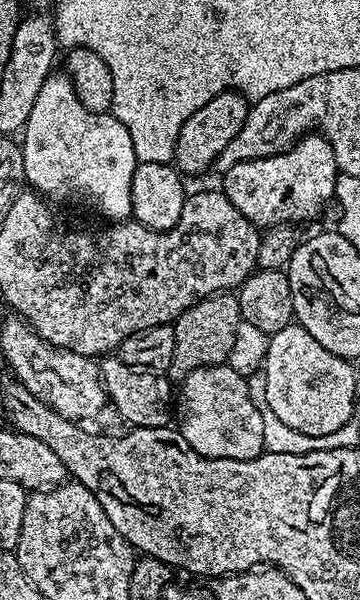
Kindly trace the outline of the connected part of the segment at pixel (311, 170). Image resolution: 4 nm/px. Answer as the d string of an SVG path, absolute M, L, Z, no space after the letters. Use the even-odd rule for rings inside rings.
M310 134L301 137L285 152L267 158L244 160L239 162L239 166L231 166L231 170L227 170L220 177L219 188L229 199L231 206L235 206L235 210L239 210L243 218L247 218L247 222L251 222L258 230L268 230L281 224L302 226L301 224L307 223L308 220L315 219L334 199L338 175L335 150L331 150L331 146L323 137Z

